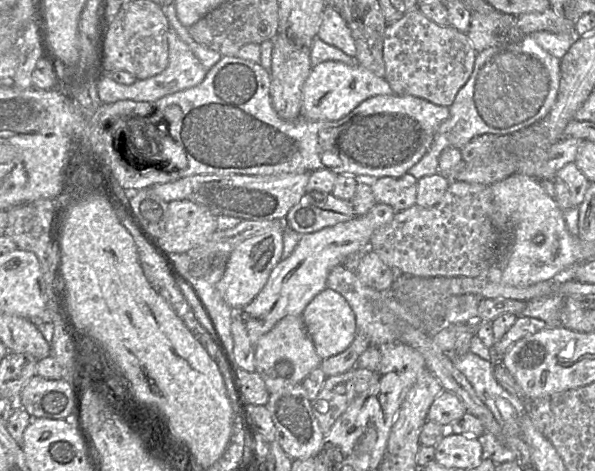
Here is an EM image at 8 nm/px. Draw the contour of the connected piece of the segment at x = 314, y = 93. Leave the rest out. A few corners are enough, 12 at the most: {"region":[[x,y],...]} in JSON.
{"region":[[326,61],[302,88],[300,116],[337,121],[389,83],[359,64]]}

